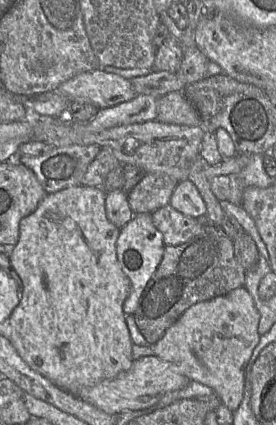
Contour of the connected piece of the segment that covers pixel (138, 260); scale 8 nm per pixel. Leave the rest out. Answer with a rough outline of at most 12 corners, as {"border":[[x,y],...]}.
{"border":[[151,213],[121,228],[117,260],[131,282],[124,314],[135,312],[163,258]]}

